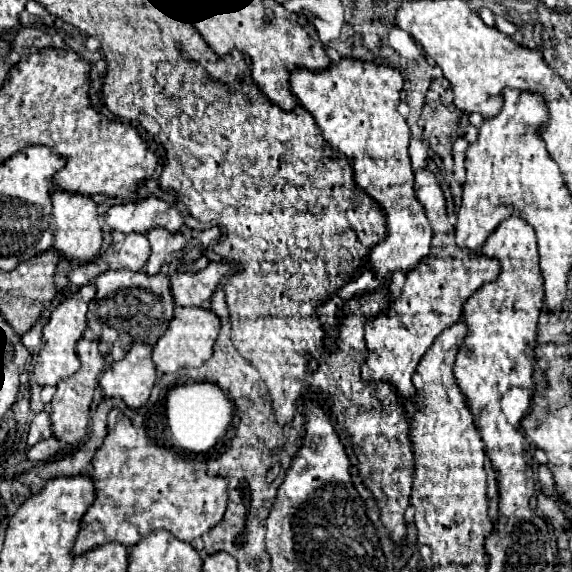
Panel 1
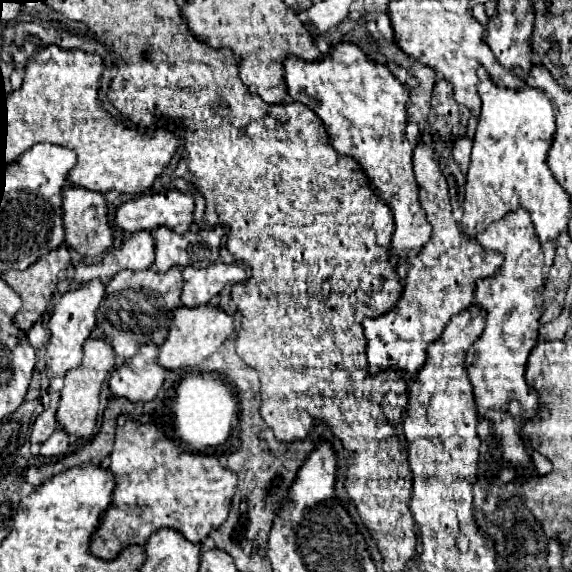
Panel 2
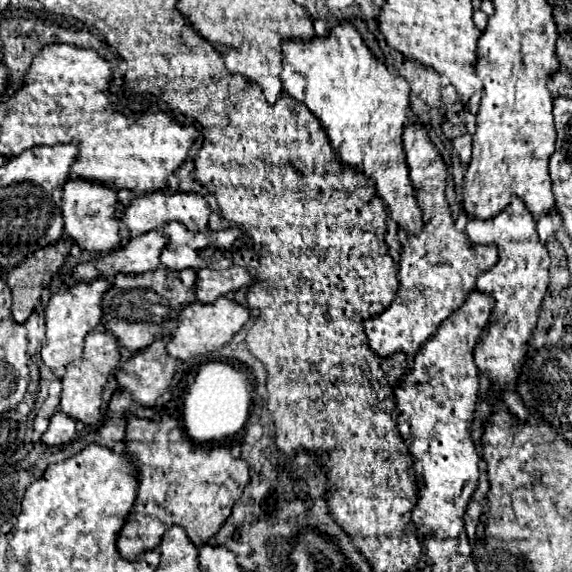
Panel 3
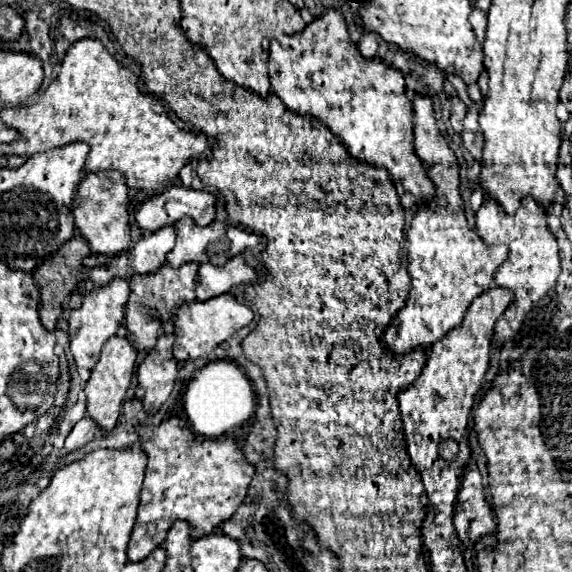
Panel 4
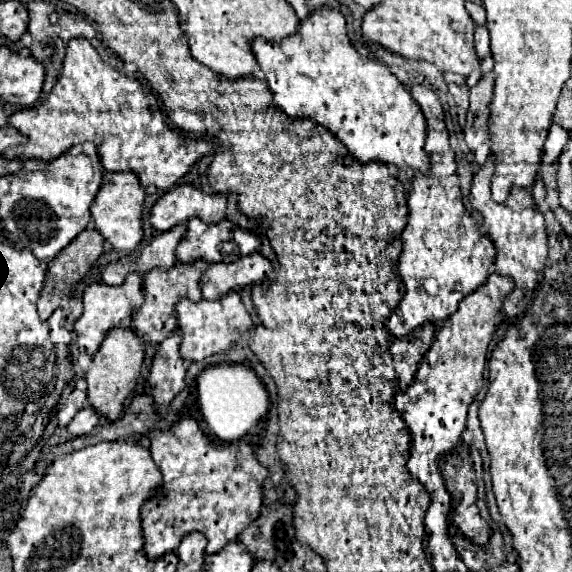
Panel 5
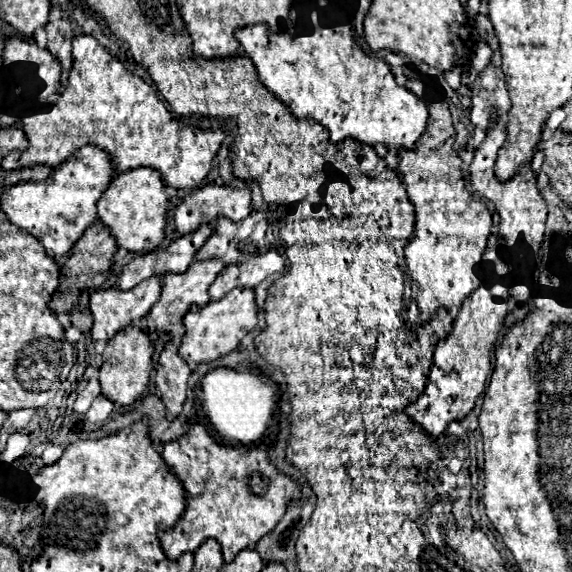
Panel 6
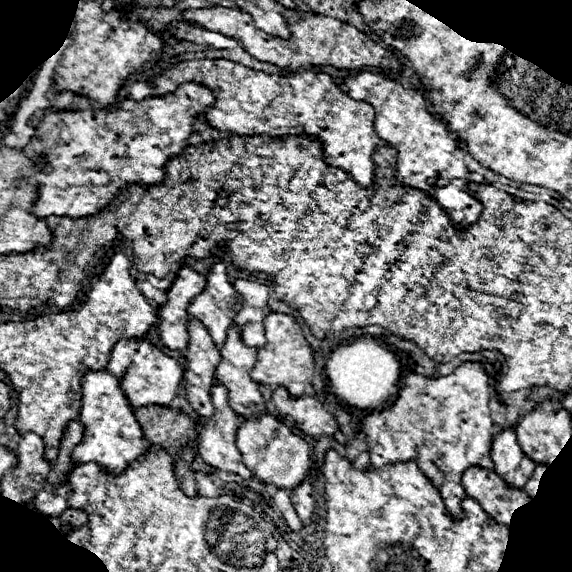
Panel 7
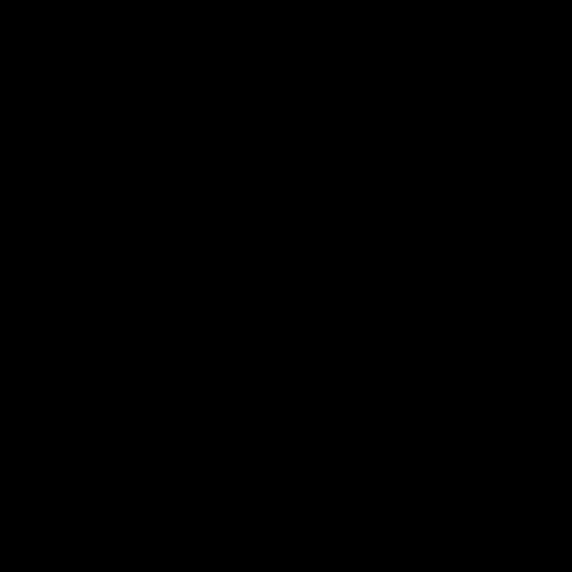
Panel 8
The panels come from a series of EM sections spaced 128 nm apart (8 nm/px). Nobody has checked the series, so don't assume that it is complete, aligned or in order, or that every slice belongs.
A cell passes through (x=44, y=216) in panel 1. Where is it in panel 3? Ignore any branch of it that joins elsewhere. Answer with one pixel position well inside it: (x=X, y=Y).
(x=9, y=211)

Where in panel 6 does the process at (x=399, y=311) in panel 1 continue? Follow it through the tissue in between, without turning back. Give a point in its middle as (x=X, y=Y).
(x=452, y=229)

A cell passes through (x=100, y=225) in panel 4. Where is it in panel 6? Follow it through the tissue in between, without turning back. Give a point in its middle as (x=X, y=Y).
(x=134, y=206)

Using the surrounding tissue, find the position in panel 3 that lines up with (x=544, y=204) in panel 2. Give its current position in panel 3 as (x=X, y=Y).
(x=543, y=199)

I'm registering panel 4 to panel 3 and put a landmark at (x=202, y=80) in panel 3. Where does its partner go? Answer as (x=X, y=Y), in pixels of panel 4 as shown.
(x=202, y=86)

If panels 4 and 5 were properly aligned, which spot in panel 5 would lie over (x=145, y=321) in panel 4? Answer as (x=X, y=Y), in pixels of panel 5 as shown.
(x=143, y=320)

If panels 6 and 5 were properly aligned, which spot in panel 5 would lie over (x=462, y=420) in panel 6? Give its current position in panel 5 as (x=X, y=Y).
(x=465, y=416)

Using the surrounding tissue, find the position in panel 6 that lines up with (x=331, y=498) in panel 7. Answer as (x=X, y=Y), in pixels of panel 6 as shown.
(x=125, y=426)

